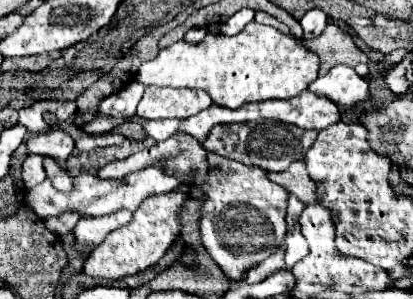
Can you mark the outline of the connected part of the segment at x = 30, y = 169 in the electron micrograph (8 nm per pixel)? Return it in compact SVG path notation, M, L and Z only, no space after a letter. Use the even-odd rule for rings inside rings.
M27 156L27 160L23 162L23 182L25 182L25 186L33 188L43 180L45 180L43 156Z

